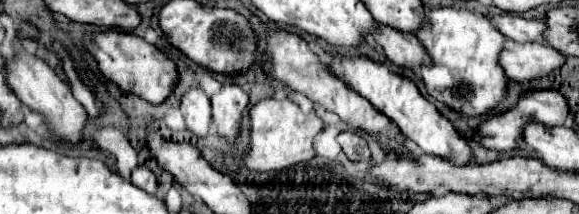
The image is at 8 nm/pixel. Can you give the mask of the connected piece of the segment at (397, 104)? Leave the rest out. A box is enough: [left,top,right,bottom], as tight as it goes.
[331,55,475,165]

